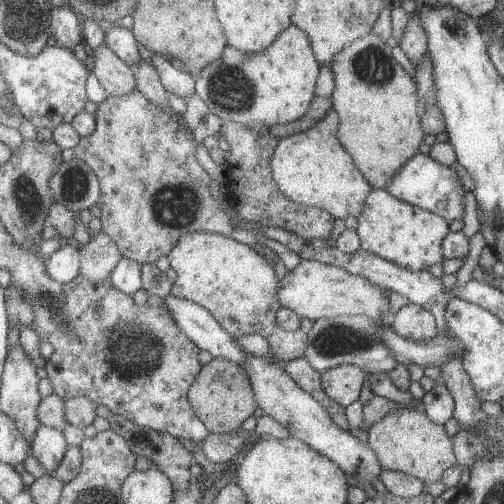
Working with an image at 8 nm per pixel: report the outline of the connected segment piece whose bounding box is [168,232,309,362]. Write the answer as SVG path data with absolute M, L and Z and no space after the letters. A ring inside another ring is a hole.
M195 232L183 236L168 259L177 274L171 295L207 308L235 339L253 334L263 336L266 354L273 359L290 362L305 357L309 346L308 333L303 329L290 332L279 324L278 313L283 308L279 299L281 280L274 265L255 252L255 248L230 236Z

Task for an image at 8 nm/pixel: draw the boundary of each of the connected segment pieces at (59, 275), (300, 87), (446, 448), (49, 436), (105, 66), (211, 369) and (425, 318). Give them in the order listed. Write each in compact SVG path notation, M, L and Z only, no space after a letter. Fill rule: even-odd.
M65 245L46 260L46 272L58 283L75 281L81 275L80 246Z
M292 25L275 40L271 48L263 53L249 54L229 45L223 57L207 66L196 78L196 94L223 122L237 122L245 125L259 123L271 128L299 120L309 112L316 98L316 85L321 75L321 68L310 36L301 27Z
M410 407L389 412L381 422L373 425L368 431L368 444L374 448L384 470L402 471L425 484L442 481L443 474L459 464L446 426L433 422L426 413Z
M42 425L31 444L31 448L34 458L46 472L52 474L65 459L70 446L67 444L67 438L63 432Z
M107 44L92 51L94 64L92 72L109 95L126 96L138 89L134 70L127 65Z
M215 357L202 367L195 385L190 391L190 402L199 419L206 424L210 433L226 434L241 430L241 424L257 412L254 384L245 368L227 358Z
M413 302L401 307L391 320L392 328L402 338L427 342L440 335L433 312Z

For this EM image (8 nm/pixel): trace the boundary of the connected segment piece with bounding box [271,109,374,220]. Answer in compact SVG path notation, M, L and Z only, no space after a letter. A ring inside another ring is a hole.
M332 109L330 114L317 126L297 135L282 138L271 160L275 181L280 190L294 202L301 205L319 208L333 214L336 219L358 218L366 209L367 200L374 187L359 170L351 154L341 144L338 135L340 132L340 117L337 110Z

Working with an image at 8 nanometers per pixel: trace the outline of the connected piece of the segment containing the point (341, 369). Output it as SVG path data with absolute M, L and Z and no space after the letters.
M342 365L322 373L322 384L327 395L342 406L360 401L363 386L369 375L362 367Z

